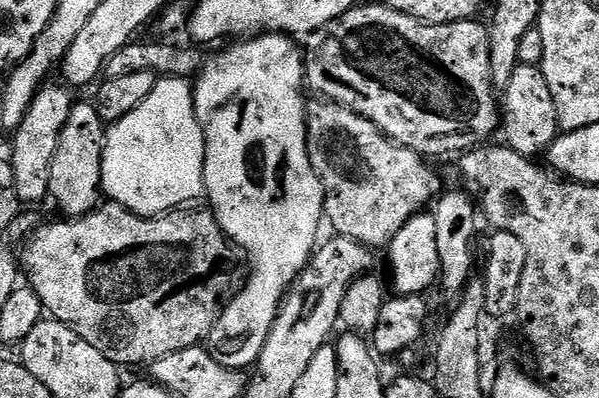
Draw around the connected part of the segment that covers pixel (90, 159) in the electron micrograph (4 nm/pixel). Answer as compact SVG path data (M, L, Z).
M74 101L71 116L67 116L63 132L59 132L59 146L55 148L55 158L51 160L49 198L57 201L62 215L81 218L84 214L96 210L102 201L101 157L105 151L106 129L106 123L102 122L92 101Z

